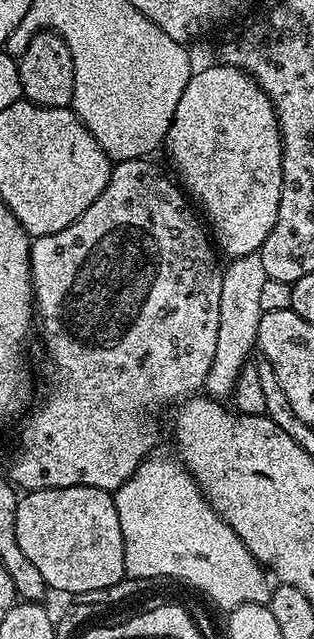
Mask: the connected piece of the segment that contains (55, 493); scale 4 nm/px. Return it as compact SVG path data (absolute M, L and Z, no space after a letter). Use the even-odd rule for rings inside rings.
M68 486L67 488L45 488L19 495L16 506L16 542L20 542L20 550L24 550L24 554L28 554L28 562L32 562L32 566L36 566L36 570L40 570L47 589L54 591L55 588L58 592L73 594L88 590L104 590L108 586L116 586L120 581L127 579L124 566L124 538L120 534L120 518L116 514L114 497L107 489L92 486Z

